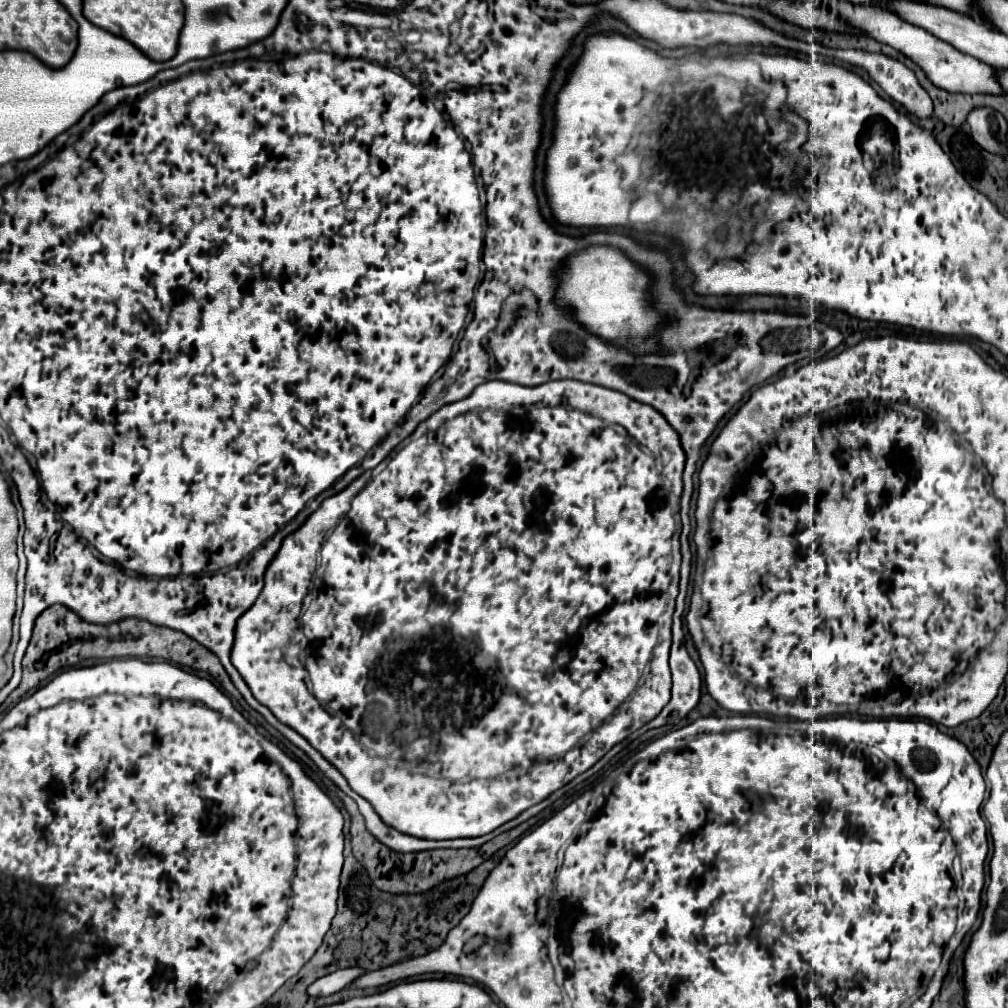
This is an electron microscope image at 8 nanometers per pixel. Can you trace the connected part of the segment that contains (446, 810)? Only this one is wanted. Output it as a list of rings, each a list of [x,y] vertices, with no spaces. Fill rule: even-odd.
[[[490,380],[480,384],[468,398],[446,404],[427,420],[428,432],[406,446],[402,444],[402,448],[398,446],[388,456],[382,472],[364,472],[348,488],[326,498],[296,532],[284,538],[278,558],[270,562],[264,574],[264,590],[260,592],[260,598],[254,602],[252,610],[244,612],[240,622],[236,622],[230,658],[254,698],[270,708],[280,722],[294,728],[298,734],[304,734],[304,738],[308,738],[332,766],[338,766],[350,788],[366,798],[388,826],[426,840],[474,838],[496,830],[530,806],[546,800],[552,792],[592,768],[612,746],[656,718],[668,704],[672,694],[672,674],[668,666],[672,646],[670,634],[682,562],[679,510],[686,454],[680,446],[680,434],[668,426],[666,418],[656,408],[644,406],[626,394],[576,380],[556,380],[530,388]],[[310,582],[314,584],[312,602],[304,612],[300,633],[300,610]],[[305,649],[306,658],[312,658],[318,664],[318,676],[310,674],[306,668],[306,658],[302,656]],[[370,702],[378,704],[374,716],[368,708]]]

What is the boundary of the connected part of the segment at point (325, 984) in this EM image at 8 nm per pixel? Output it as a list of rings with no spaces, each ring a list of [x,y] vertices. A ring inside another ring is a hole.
[[[344,968],[344,970],[336,970],[328,976],[322,976],[318,978],[316,982],[312,982],[306,990],[308,996],[330,996],[342,988],[346,988],[354,978],[358,978],[360,974],[364,974],[364,970],[358,970],[358,968]]]

